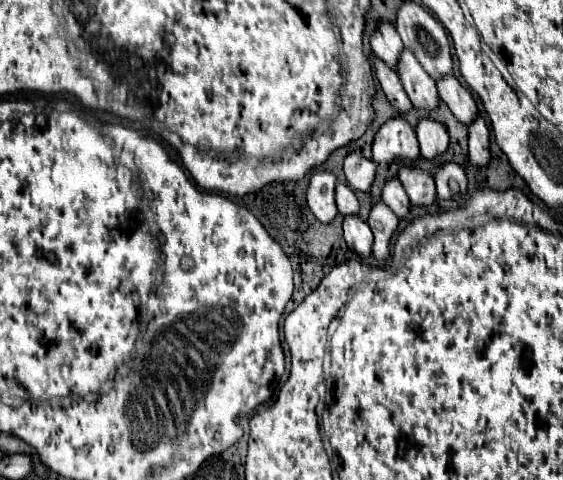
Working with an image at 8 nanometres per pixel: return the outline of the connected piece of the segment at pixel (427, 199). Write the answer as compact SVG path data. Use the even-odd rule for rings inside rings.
M402 167L398 173L398 179L402 181L412 205L428 207L436 201L436 185L428 173L424 173L420 169Z

